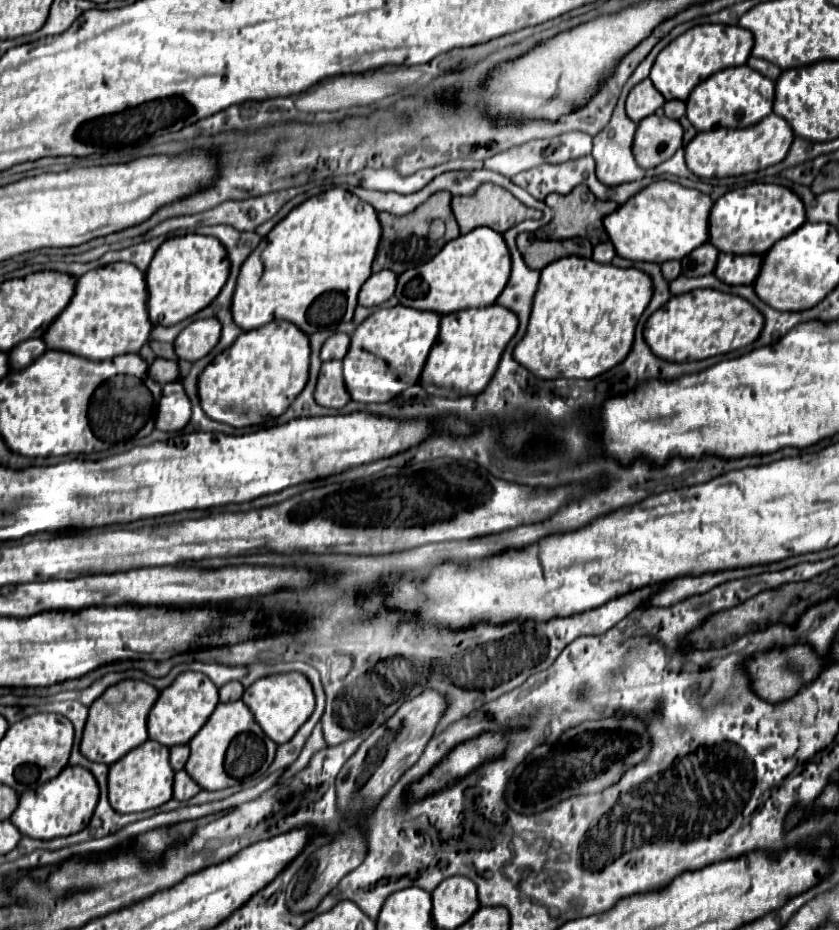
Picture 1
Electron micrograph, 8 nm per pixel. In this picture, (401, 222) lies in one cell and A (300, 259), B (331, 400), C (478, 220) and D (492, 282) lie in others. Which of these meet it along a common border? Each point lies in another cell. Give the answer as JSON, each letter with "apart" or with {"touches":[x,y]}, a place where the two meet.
{"A":{"touches":[378,242]},"B":"apart","C":{"touches":[454,216]},"D":{"touches":[430,258]}}

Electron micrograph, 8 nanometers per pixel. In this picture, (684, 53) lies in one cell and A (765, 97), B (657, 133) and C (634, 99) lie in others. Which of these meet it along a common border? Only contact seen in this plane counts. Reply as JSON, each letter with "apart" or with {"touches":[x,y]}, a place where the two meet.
{"A":{"touches":[711,75]},"B":"apart","C":{"touches":[657,89]}}

